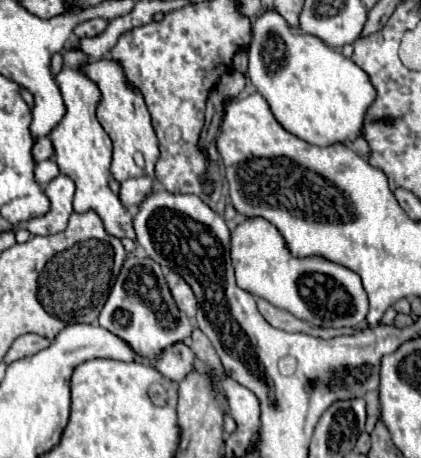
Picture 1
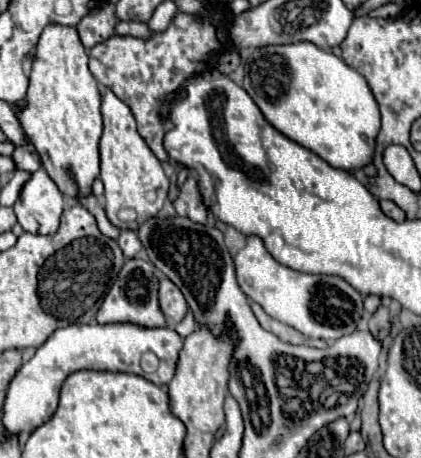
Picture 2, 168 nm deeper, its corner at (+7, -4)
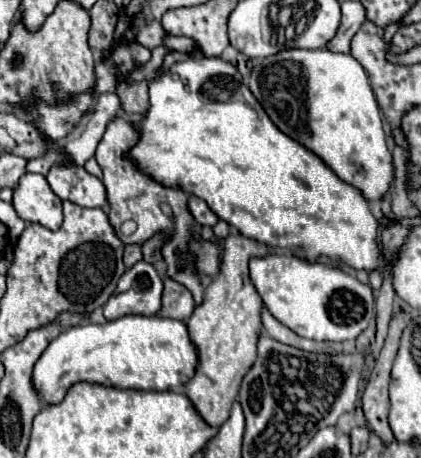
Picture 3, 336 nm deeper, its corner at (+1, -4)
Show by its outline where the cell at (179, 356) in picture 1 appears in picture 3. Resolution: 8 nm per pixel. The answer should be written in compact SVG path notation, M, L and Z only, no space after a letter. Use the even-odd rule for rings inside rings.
M123 316L105 324L81 324L61 332L41 354L33 368L33 386L43 398L45 406L61 404L67 390L81 380L115 386L115 388L139 388L139 390L175 390L185 384L197 366L197 352L187 336L187 326L179 320L163 316Z

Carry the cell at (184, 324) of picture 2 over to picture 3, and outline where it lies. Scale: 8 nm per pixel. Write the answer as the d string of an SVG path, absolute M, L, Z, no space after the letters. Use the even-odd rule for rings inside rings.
M115 116L109 124L107 124L107 130L95 150L95 160L99 162L101 170L103 170L103 184L107 188L107 202L109 202L109 222L111 226L115 228L117 236L125 242L125 244L131 244L131 242L137 242L137 244L143 244L145 240L149 240L153 234L157 232L169 232L173 236L173 240L169 244L165 244L163 248L163 256L169 264L169 278L173 278L175 282L183 284L191 294L193 294L193 300L195 300L195 306L203 304L203 288L201 288L201 280L199 276L193 272L191 268L191 262L193 258L189 256L189 250L187 250L187 242L191 238L197 238L197 234L191 232L191 226L193 226L193 218L187 210L187 194L181 190L181 188L171 188L171 186L163 186L159 184L157 180L153 180L151 176L147 176L145 172L139 170L139 166L127 156L127 152L139 142L139 130L135 128L133 122L121 118L121 116ZM161 202L169 204L171 210L173 210L173 220L161 210ZM125 220L135 220L137 222L137 230L131 234L131 236L123 236L119 232L119 226L125 222Z

